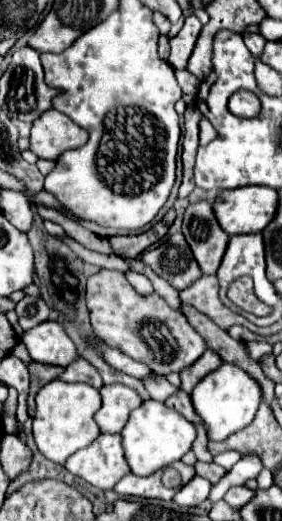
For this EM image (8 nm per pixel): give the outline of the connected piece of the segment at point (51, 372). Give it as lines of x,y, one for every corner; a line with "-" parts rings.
30,362
28,364
28,370
30,370
30,394
28,394
28,412
30,416
34,414
36,410
36,404
34,404
34,396
36,392
48,384
50,380
54,380
60,372
64,372
62,366
50,366
50,364
38,364
38,362

